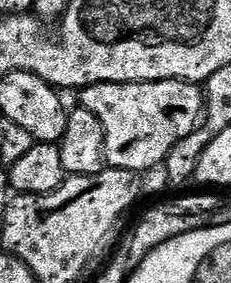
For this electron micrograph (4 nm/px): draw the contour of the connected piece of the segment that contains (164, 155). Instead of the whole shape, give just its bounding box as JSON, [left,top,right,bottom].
[78,79,205,173]

